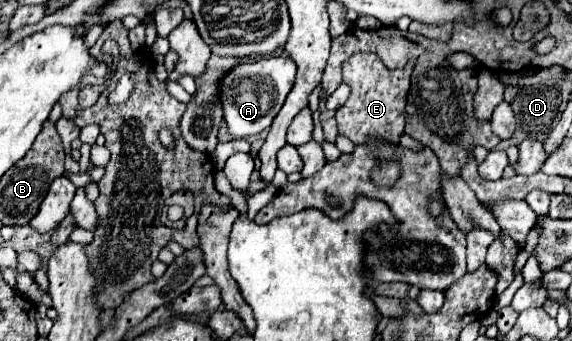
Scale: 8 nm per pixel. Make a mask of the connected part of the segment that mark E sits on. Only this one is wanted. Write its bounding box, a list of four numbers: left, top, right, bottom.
[335,53,411,143]

